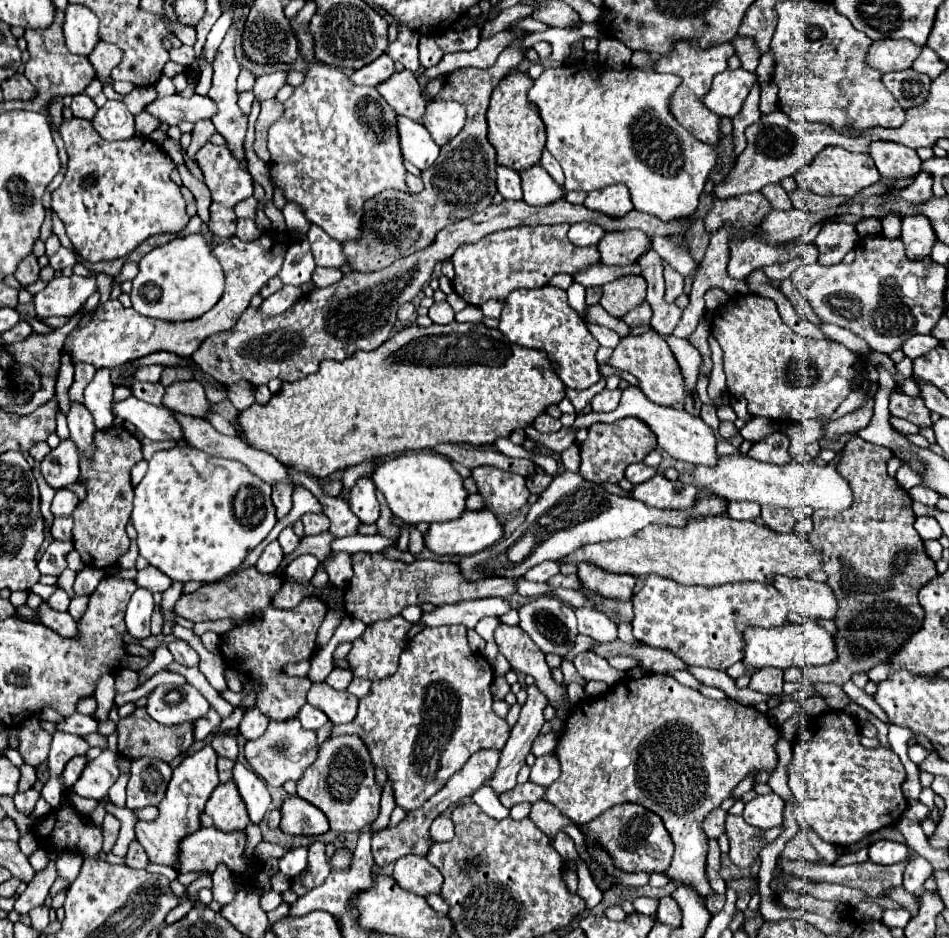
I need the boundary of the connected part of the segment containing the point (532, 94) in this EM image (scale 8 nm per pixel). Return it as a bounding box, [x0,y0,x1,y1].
[528,64,716,220]

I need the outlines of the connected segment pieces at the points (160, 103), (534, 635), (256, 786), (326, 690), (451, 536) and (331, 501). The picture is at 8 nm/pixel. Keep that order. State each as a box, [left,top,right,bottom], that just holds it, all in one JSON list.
[[146,94,216,126],[520,596,578,656],[234,762,272,824],[308,682,358,724],[424,510,502,556],[296,472,362,538]]

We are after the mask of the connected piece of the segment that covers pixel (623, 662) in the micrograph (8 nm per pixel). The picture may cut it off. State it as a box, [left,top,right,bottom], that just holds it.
[608,656,638,670]

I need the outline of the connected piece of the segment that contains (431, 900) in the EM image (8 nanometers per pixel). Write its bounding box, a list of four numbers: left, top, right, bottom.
[426,894,448,916]

